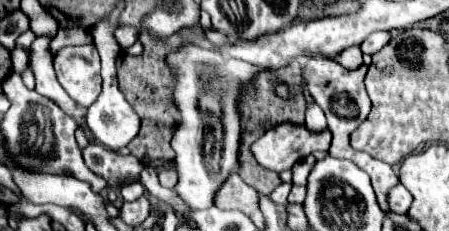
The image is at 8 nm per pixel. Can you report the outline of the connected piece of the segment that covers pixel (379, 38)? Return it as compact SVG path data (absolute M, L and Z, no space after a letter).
M372 32L362 44L360 44L360 50L364 54L376 54L380 48L384 48L386 44L390 42L390 34L388 32Z

